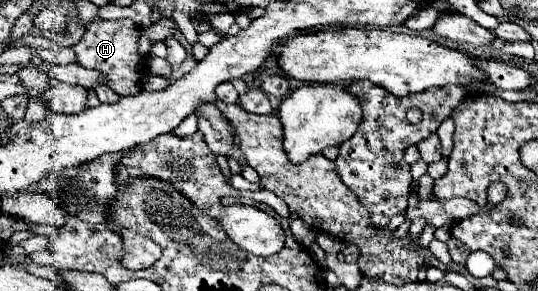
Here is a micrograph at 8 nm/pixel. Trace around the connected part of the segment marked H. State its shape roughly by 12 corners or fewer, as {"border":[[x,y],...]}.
{"border":[[95,18],[73,46],[111,90],[141,90],[141,28]]}

